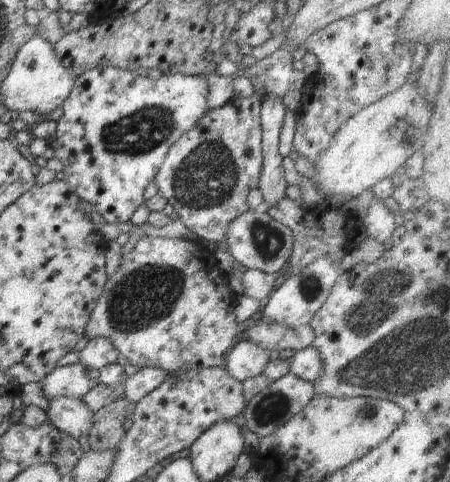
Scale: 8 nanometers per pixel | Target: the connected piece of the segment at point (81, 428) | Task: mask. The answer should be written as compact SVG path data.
M57 398L48 403L48 421L58 430L74 438L87 435L94 413L80 398Z

